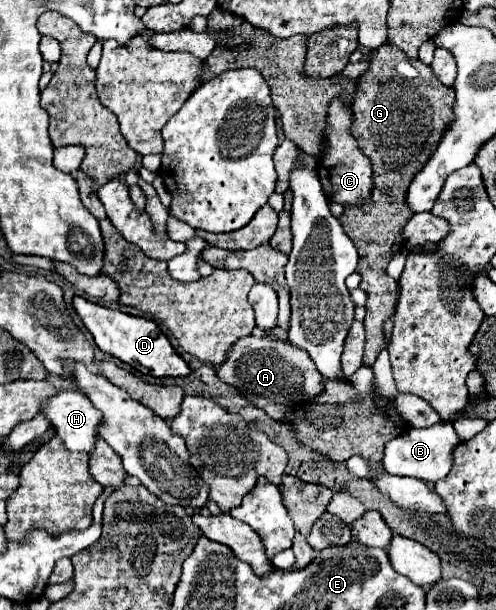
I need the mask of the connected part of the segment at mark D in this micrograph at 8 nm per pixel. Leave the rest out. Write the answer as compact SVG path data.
M78 295L72 299L72 305L80 315L82 323L86 325L86 329L92 333L100 351L114 355L120 361L128 363L130 367L138 369L140 373L152 375L152 377L182 377L190 373L190 367L186 365L186 361L174 351L168 337L160 331L160 327L154 321L90 303Z

